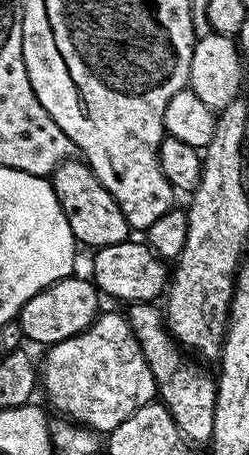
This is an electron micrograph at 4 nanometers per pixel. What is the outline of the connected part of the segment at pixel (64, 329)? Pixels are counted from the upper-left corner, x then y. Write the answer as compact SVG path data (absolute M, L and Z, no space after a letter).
M78 277L61 278L59 282L53 282L48 288L36 292L36 296L24 304L16 319L22 329L23 339L43 342L43 347L49 348L60 340L68 340L84 332L98 319L100 291L89 277Z

